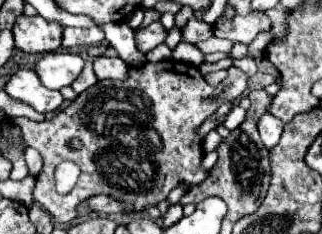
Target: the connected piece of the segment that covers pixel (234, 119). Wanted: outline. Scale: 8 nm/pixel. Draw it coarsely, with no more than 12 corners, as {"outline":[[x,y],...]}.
{"outline":[[234,105],[224,127],[234,131],[246,119],[246,109]]}

